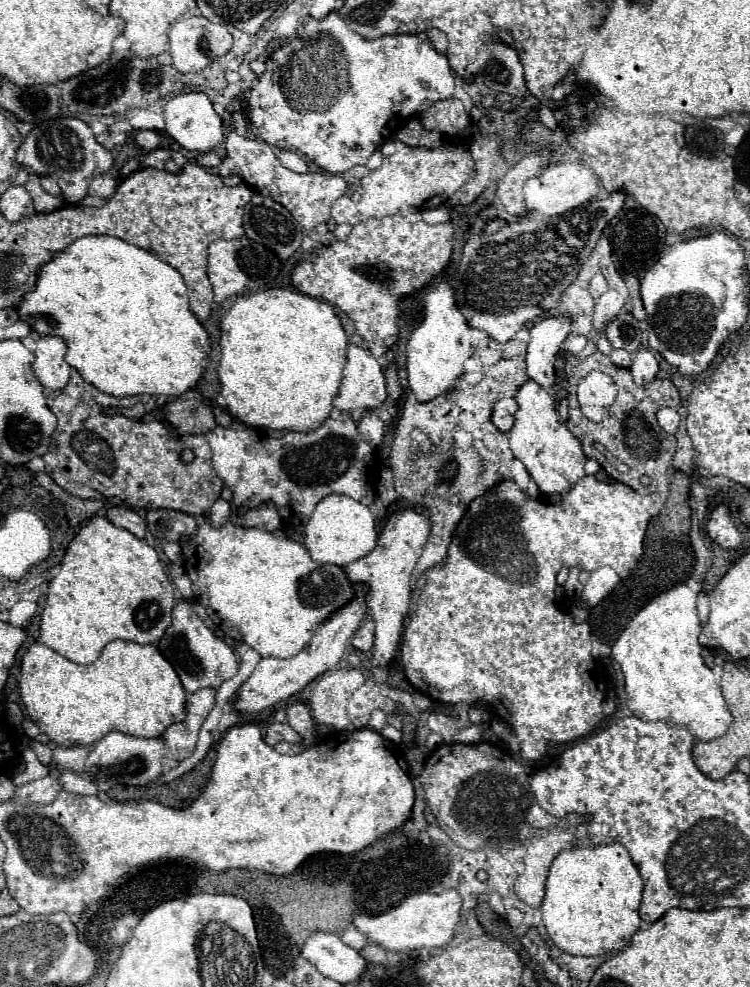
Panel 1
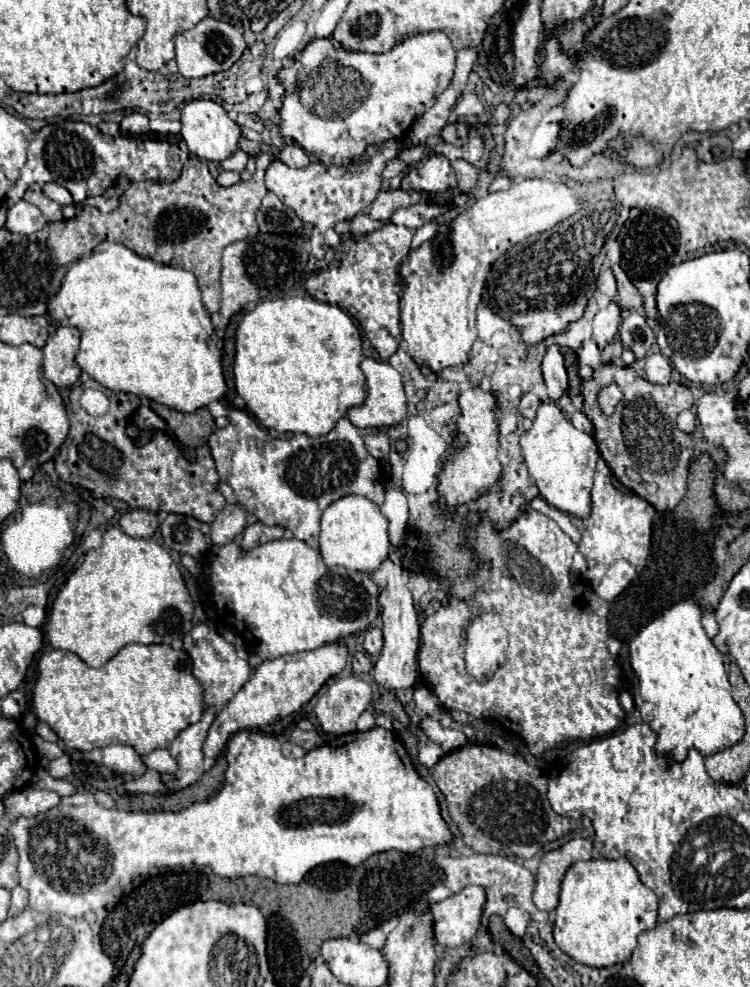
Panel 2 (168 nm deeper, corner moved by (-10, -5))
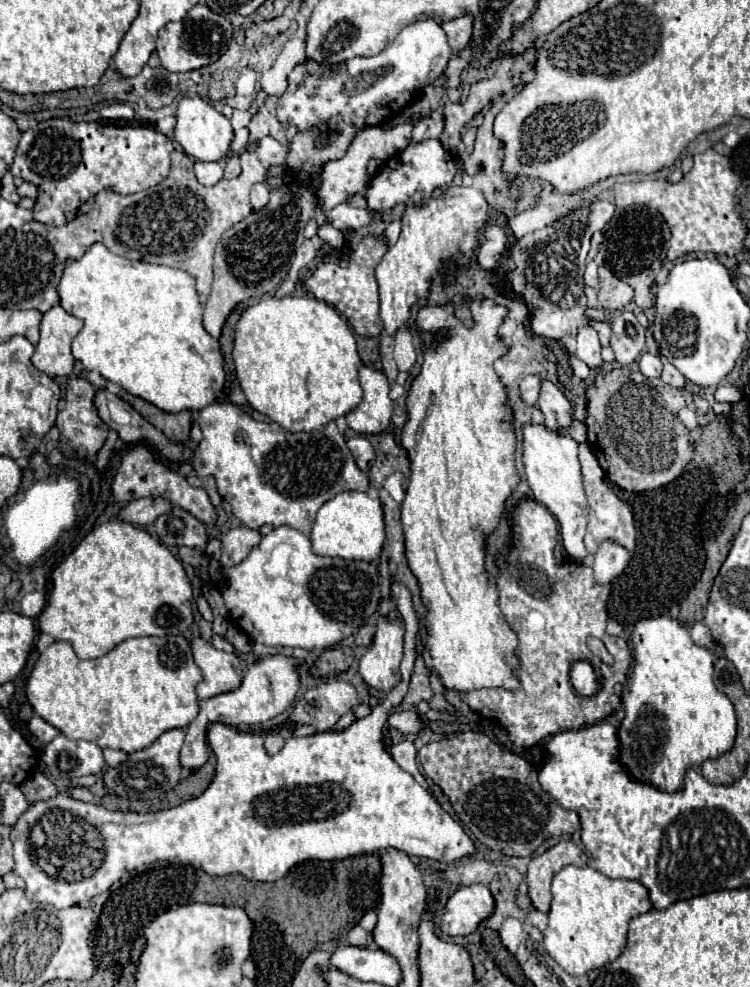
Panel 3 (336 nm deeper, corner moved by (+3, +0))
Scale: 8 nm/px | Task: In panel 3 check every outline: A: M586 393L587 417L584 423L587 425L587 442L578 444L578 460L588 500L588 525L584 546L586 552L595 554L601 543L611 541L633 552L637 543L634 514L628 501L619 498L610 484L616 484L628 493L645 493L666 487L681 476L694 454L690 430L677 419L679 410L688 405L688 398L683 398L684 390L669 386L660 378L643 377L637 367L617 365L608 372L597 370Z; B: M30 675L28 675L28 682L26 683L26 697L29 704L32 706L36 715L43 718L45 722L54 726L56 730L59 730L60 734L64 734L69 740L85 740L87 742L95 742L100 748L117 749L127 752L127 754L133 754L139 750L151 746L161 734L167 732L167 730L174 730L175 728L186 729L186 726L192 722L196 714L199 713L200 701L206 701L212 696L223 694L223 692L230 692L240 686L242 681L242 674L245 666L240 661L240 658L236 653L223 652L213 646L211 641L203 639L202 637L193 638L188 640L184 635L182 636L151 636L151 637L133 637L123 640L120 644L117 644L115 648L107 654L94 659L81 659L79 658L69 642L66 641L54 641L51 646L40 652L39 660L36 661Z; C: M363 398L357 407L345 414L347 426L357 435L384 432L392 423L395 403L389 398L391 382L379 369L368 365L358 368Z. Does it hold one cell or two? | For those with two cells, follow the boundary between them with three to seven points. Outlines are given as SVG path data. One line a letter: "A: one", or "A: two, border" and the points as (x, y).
A: two, border (587, 441), (590, 451), (596, 457), (609, 484)
B: two, border (189, 640), (192, 659), (201, 673), (201, 678), (195, 687), (195, 694), (199, 701)
C: one

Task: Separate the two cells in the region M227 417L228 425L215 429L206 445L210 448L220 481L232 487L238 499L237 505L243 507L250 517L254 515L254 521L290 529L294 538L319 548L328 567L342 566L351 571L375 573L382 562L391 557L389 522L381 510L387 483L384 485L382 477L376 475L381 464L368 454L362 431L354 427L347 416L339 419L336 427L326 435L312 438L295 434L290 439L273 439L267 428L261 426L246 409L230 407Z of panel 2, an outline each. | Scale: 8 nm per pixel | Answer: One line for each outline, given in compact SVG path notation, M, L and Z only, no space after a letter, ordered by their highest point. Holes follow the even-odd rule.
M230 407L227 417L228 425L222 429L215 429L206 445L210 448L220 481L232 487L238 499L237 505L243 507L250 517L254 515L254 521L263 525L279 526L284 530L290 529L294 533L294 538L311 544L313 548L319 548L322 514L331 503L353 494L362 495L378 506L383 505L387 483L384 485L382 477L376 475L381 464L368 454L362 431L354 427L347 416L339 419L336 427L326 435L312 438L304 434L295 434L290 439L273 439L267 428L261 426L246 409Z
M347 495L331 503L321 518L319 551L328 567L342 566L351 571L375 573L382 562L393 553L389 538L389 522L382 514L381 506L362 495Z

